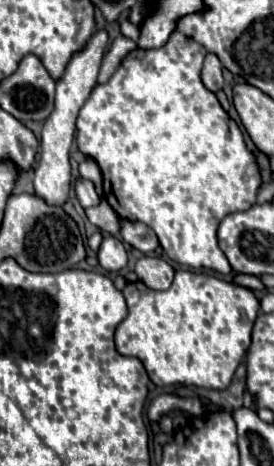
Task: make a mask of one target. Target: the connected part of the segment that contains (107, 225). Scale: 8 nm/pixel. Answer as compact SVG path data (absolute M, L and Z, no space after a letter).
M102 201L96 207L88 207L86 209L86 217L92 225L96 225L100 231L106 231L108 235L118 235L120 233L120 225L118 225L118 215L114 213L114 209Z

